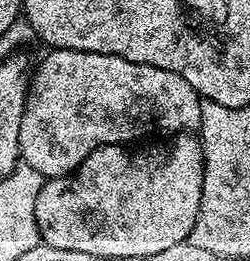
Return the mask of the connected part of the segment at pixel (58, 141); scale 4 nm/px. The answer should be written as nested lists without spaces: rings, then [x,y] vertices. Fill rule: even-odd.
[[[48,49],[46,53],[30,75],[27,103],[21,116],[19,133],[19,157],[22,165],[41,172],[44,179],[74,174],[85,156],[102,146],[135,144],[138,143],[135,142],[138,138],[143,138],[154,130],[168,130],[166,133],[171,136],[199,130],[200,96],[193,84],[189,84],[189,80],[181,80],[177,72],[165,72],[165,68],[153,68],[149,64],[133,64],[133,60],[101,52]]]

